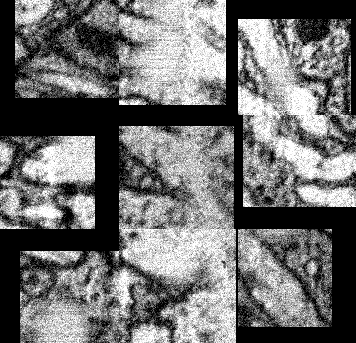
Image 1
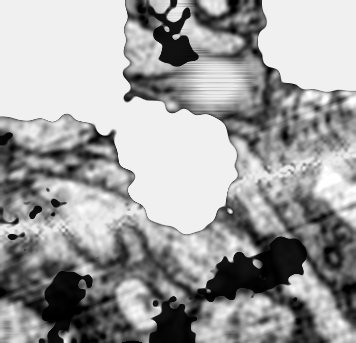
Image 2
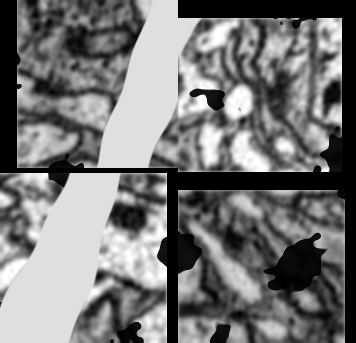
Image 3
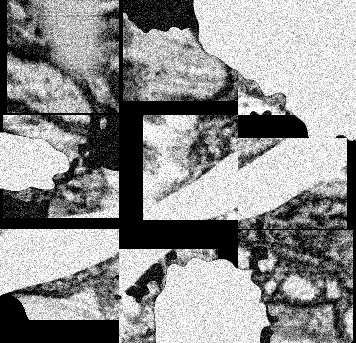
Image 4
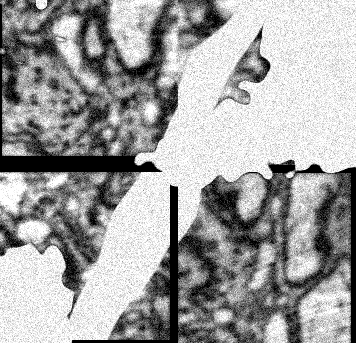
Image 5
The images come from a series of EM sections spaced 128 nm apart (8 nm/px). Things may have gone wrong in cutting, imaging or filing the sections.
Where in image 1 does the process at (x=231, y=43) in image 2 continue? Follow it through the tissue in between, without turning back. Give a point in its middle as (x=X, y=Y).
(x=134, y=29)

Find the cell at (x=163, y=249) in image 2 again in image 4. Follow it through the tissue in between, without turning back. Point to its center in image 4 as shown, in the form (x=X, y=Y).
(x=136, y=55)

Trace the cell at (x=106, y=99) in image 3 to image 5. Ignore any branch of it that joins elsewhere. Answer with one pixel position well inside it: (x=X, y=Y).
(x=93, y=44)

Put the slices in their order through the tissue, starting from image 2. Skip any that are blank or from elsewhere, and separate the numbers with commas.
2, 1, 3, 4, 5

